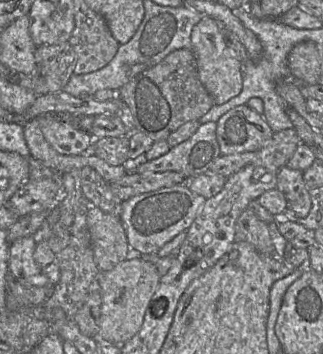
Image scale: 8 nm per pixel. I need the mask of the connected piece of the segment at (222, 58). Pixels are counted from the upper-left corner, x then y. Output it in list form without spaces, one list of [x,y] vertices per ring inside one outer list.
[[[209,16],[202,19],[193,27],[191,32],[191,49],[197,61],[197,70],[201,83],[212,97],[215,105],[221,105],[236,97],[242,90],[242,62],[227,46],[222,34],[220,23]]]

